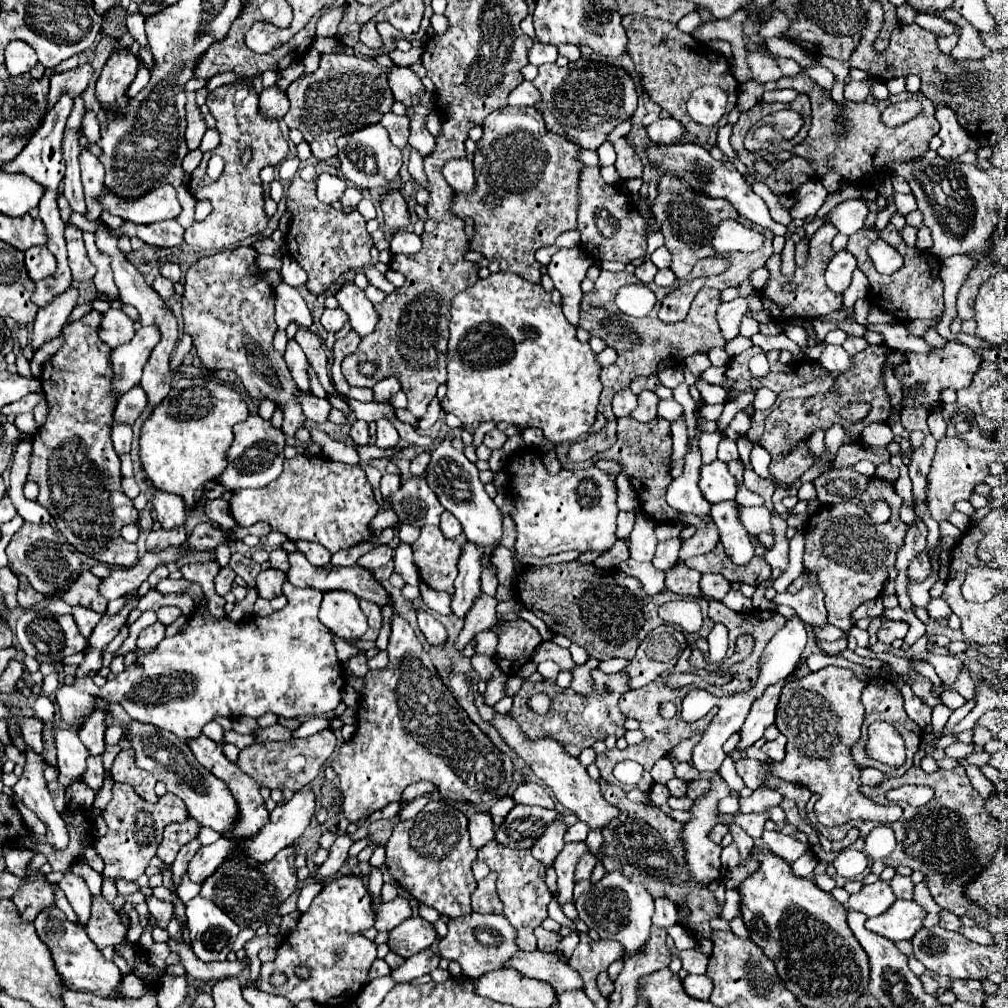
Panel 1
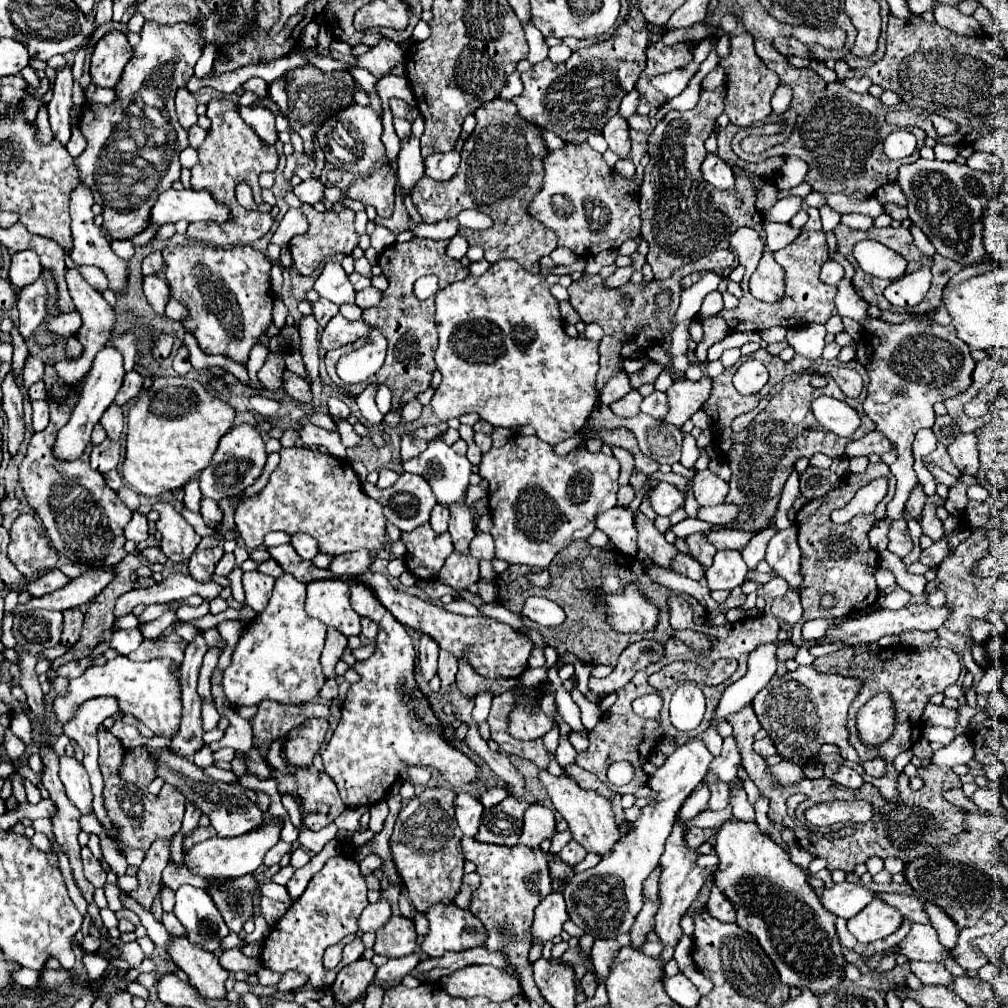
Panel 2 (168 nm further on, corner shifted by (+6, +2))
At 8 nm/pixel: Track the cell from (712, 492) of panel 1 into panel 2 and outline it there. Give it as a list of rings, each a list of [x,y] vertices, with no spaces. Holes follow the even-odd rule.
[[[708,469],[696,471],[692,481],[692,493],[700,505],[720,505],[728,493],[728,483]]]

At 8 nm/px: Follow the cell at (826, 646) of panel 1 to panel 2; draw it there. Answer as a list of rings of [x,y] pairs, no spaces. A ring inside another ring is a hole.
[[[878,461],[878,463],[870,463],[866,473],[864,475],[854,475],[854,473],[848,473],[842,477],[840,485],[836,489],[832,489],[828,495],[824,497],[818,497],[818,499],[812,499],[808,501],[798,513],[796,513],[796,525],[798,525],[798,545],[800,545],[800,551],[802,551],[802,559],[800,559],[800,575],[802,575],[802,589],[800,589],[800,595],[802,595],[802,619],[800,623],[796,623],[792,627],[792,643],[794,645],[806,645],[806,647],[814,647],[816,643],[814,641],[802,641],[800,639],[800,631],[802,631],[802,625],[808,621],[808,619],[818,619],[818,617],[824,617],[824,619],[842,619],[850,613],[858,613],[858,611],[866,611],[868,607],[876,605],[876,599],[878,599],[878,587],[876,587],[876,581],[874,581],[874,571],[878,567],[878,553],[870,547],[868,543],[868,529],[880,521],[884,515],[886,515],[886,505],[892,501],[894,497],[894,487],[890,483],[888,487],[888,493],[886,497],[876,505],[874,513],[868,513],[868,515],[856,515],[852,517],[848,523],[844,525],[834,525],[830,521],[830,513],[834,509],[840,509],[840,507],[846,507],[850,503],[850,499],[854,497],[854,493],[868,485],[870,481],[878,479],[878,477],[888,477],[888,481],[892,481],[892,473],[888,469],[888,465],[884,461]],[[824,593],[834,593],[836,595],[836,605],[832,609],[820,609],[820,599]]]

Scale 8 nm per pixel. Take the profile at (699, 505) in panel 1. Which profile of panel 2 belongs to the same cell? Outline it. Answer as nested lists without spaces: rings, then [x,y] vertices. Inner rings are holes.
[[[660,481],[660,483],[654,487],[654,491],[648,495],[648,501],[650,501],[650,507],[656,511],[656,515],[668,517],[668,515],[672,515],[678,507],[682,507],[684,495],[682,495],[674,485]]]

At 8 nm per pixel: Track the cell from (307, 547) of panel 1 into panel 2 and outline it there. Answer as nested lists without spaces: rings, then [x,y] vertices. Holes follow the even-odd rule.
[[[294,533],[290,543],[296,549],[296,553],[306,561],[312,561],[318,555],[318,543],[308,533]]]

